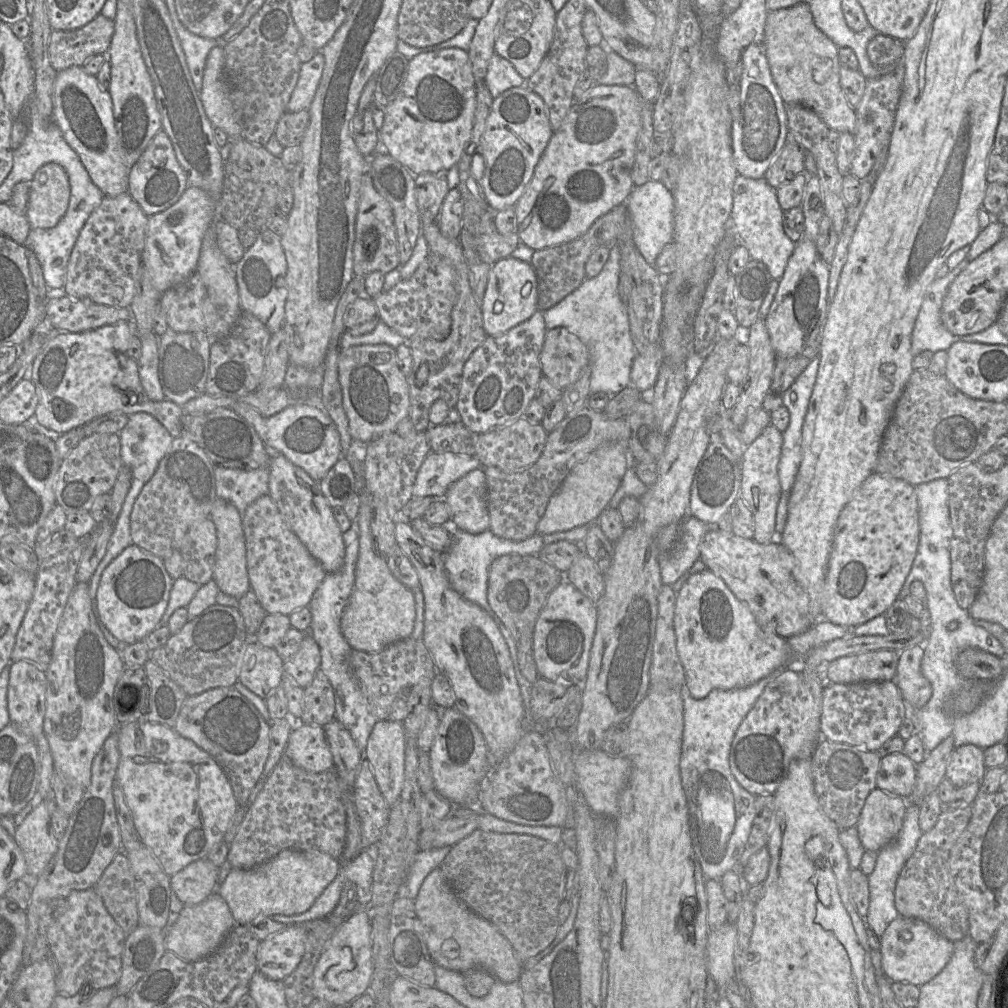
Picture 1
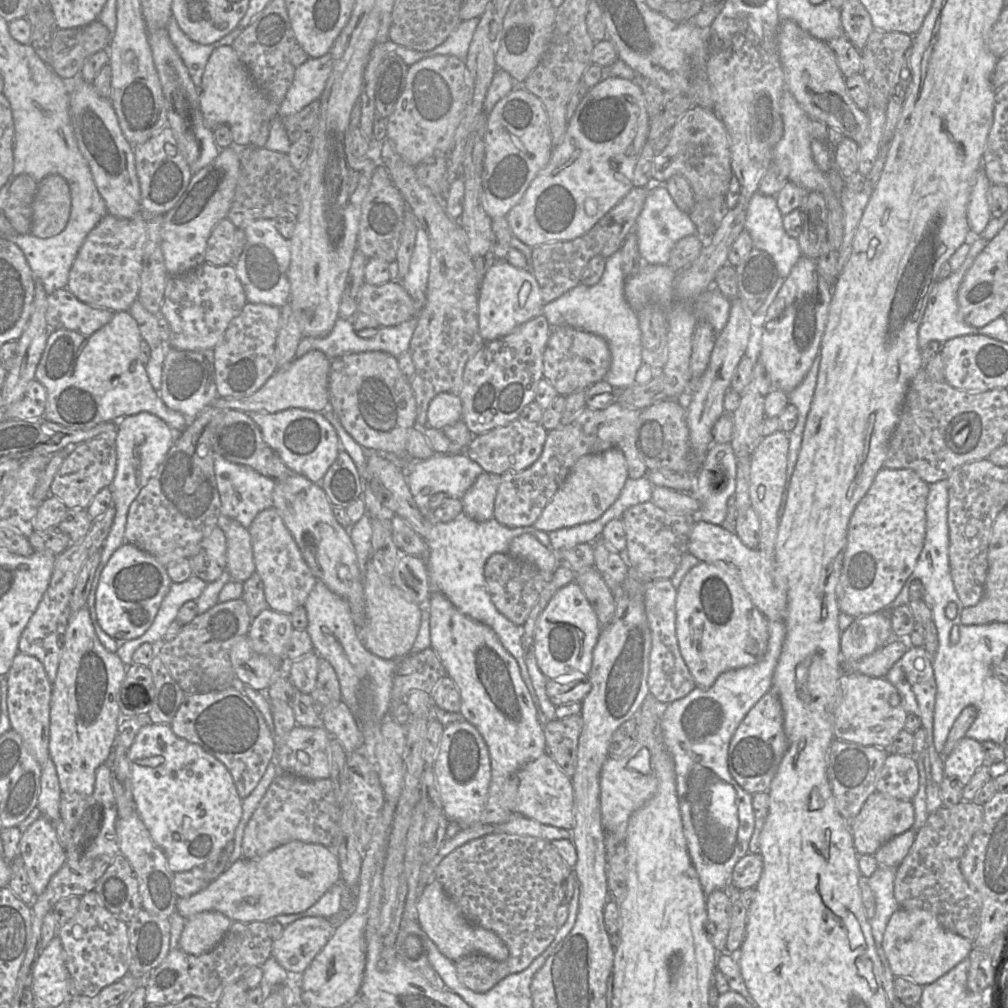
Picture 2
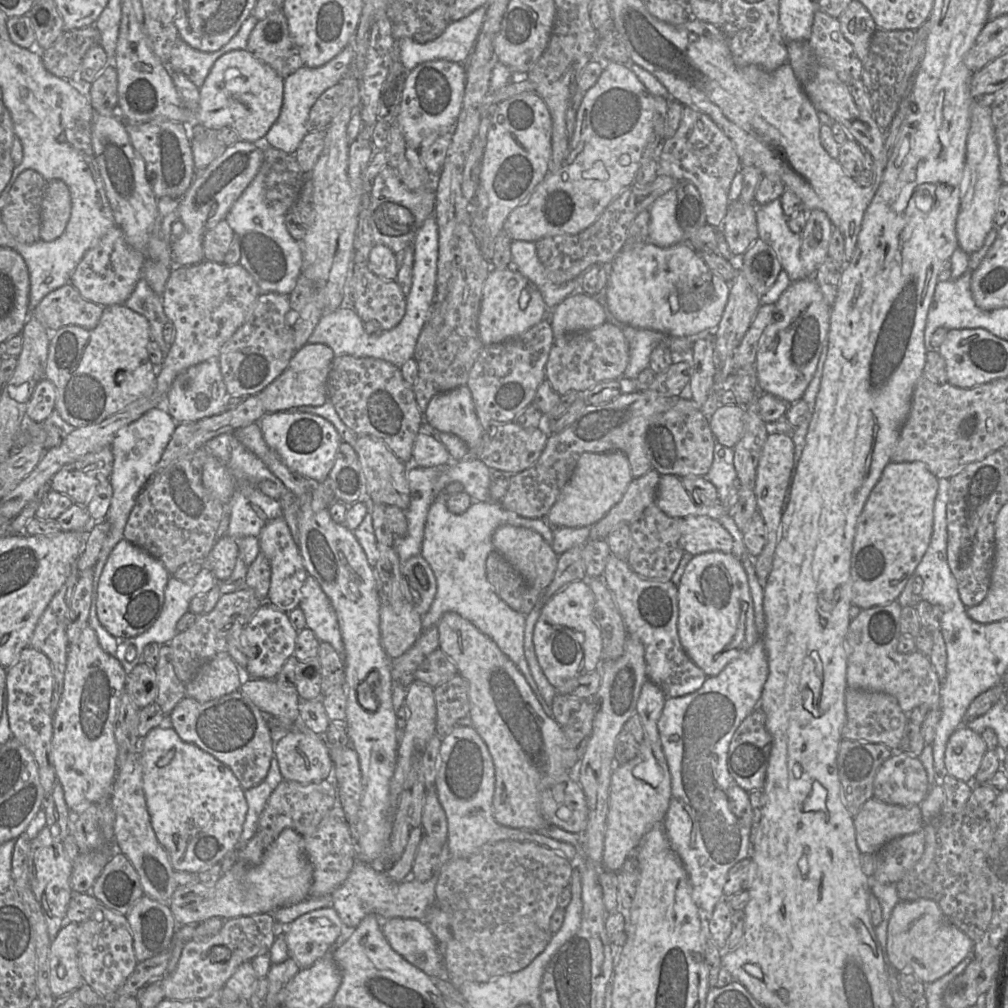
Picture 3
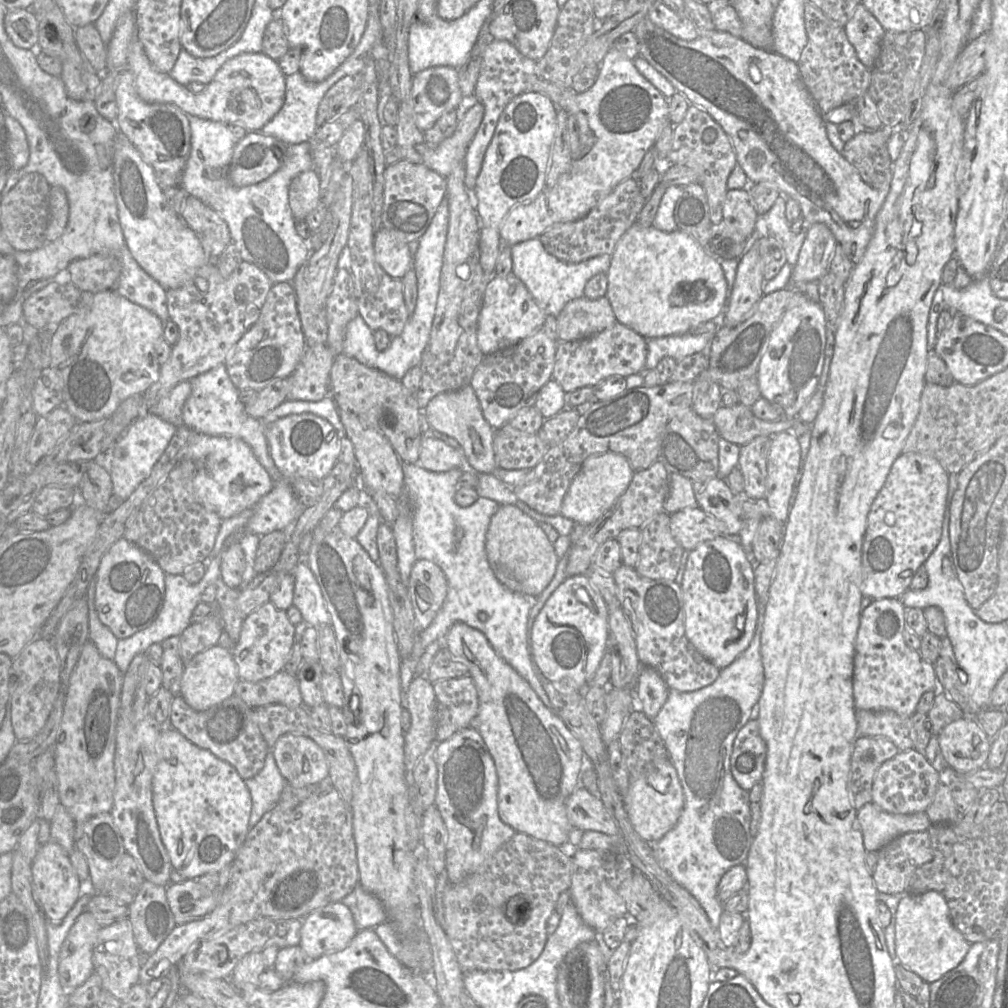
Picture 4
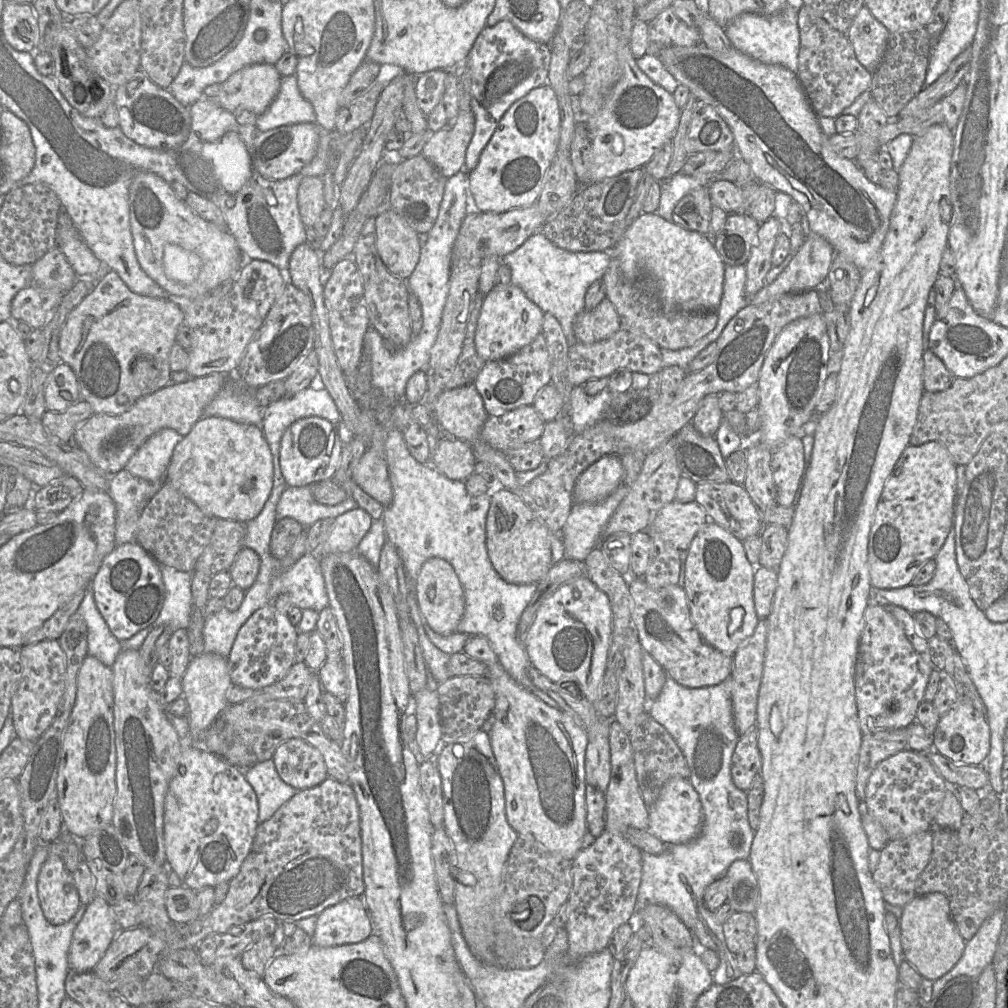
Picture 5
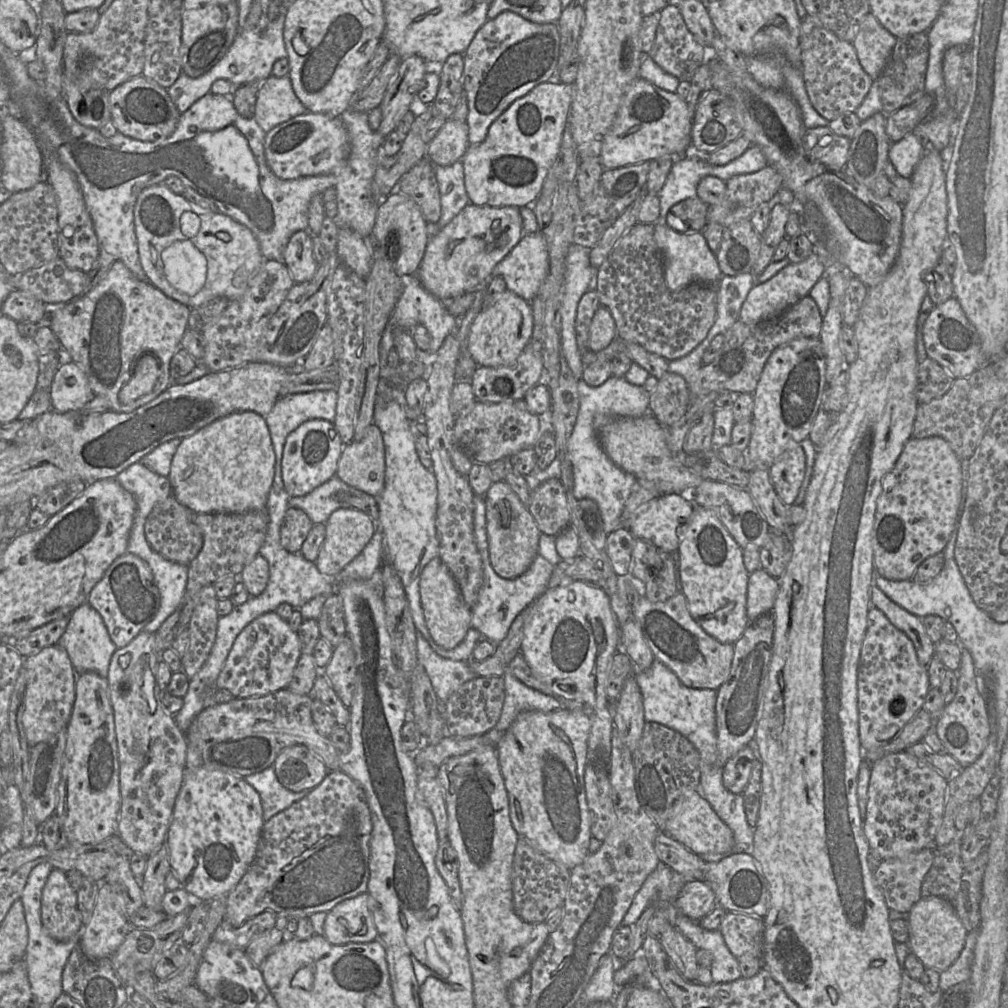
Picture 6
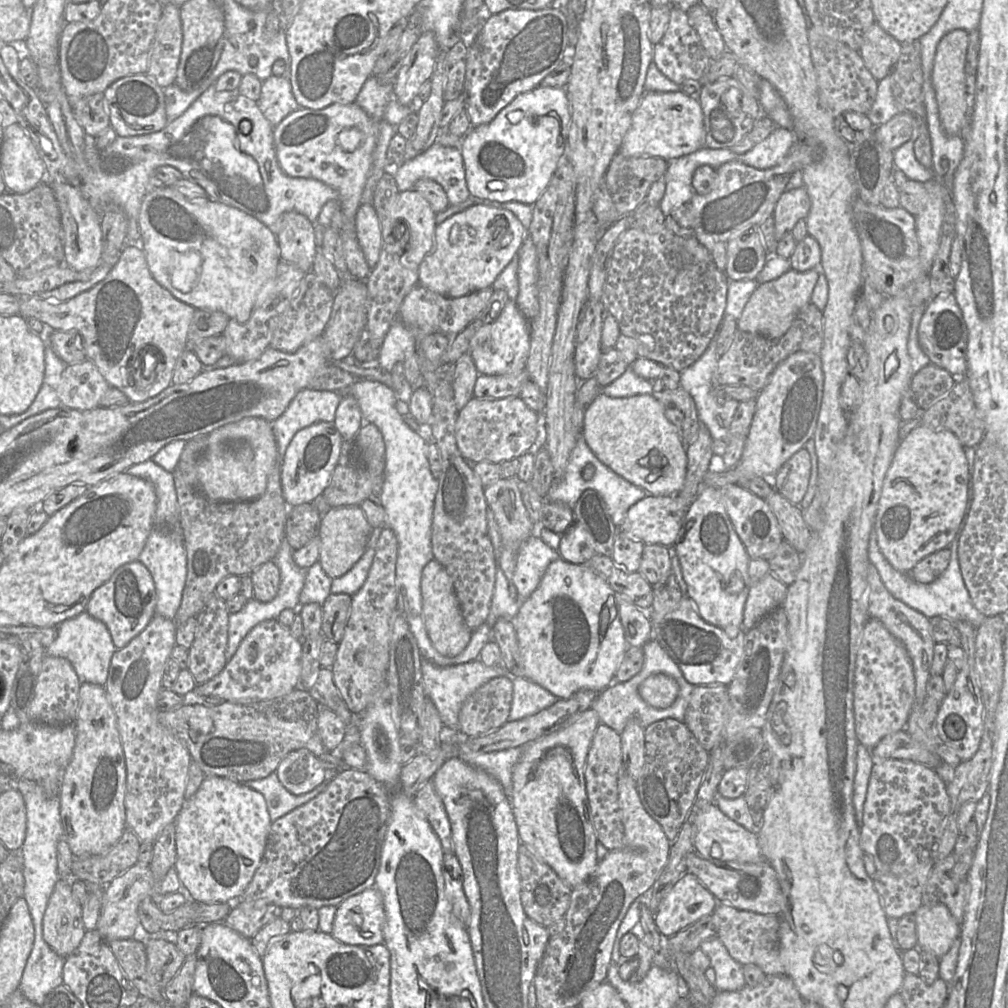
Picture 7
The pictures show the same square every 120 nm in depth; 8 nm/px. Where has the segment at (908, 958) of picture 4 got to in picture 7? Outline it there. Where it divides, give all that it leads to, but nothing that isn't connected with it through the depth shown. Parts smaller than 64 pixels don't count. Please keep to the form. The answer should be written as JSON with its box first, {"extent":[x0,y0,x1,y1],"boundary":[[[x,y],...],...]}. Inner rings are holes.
{"extent":[916,903,960,959],"boundary":[[[943,903],[934,906],[922,905],[916,912],[917,948],[920,951],[933,953],[938,959],[944,956],[951,948],[954,940],[960,936],[960,925],[950,910]]]}

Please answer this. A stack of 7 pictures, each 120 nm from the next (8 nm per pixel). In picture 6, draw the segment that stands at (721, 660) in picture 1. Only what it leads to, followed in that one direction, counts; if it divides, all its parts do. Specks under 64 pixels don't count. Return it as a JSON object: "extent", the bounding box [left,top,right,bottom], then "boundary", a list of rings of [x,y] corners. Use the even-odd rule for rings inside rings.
{"extent":[677,506,750,644],"boundary":[[[694,506],[687,530],[677,549],[680,556],[682,594],[693,619],[721,643],[734,644],[749,624],[746,615],[750,573],[743,562],[743,549],[712,509]]]}

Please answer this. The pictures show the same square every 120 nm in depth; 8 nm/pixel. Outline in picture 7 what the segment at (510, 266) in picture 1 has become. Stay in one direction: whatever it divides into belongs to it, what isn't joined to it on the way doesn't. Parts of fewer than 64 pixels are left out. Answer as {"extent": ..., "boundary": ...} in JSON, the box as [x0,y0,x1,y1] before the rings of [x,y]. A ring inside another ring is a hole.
{"extent":[469,302,530,375],"boundary":[[[516,302],[506,303],[497,319],[482,325],[470,340],[469,352],[479,374],[504,375],[526,369],[530,349],[529,322],[518,309]]]}

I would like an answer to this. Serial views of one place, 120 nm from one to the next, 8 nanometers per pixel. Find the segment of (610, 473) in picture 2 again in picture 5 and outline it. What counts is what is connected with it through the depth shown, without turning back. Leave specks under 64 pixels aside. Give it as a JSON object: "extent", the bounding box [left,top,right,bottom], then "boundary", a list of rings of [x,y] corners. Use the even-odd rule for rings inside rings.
{"extent":[573,454,624,503],"boundary":[[[608,454],[591,464],[577,479],[573,498],[576,503],[595,503],[609,496],[622,482],[624,468],[620,456]]]}

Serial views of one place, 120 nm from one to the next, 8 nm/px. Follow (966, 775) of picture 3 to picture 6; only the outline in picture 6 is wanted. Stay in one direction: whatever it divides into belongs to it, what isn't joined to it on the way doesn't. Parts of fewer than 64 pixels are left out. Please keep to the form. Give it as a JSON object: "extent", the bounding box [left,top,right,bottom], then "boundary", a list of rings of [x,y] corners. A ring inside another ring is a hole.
{"extent":[934,643,991,767],"boundary":[[[961,643],[958,644],[961,647],[962,656],[960,667],[957,670],[957,693],[935,720],[934,731],[943,742],[946,753],[966,767],[974,763],[987,746],[991,731],[991,714],[986,682],[978,675],[970,652]]]}

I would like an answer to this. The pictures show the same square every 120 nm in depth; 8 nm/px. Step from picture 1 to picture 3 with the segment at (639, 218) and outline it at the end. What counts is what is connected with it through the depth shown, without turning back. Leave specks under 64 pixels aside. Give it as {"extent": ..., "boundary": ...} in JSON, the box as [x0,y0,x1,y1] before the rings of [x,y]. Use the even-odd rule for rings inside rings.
{"extent":[648,188,686,248],"boundary":[[[674,188],[650,205],[648,241],[662,248],[686,241],[685,233],[676,218],[676,205],[677,193]]]}

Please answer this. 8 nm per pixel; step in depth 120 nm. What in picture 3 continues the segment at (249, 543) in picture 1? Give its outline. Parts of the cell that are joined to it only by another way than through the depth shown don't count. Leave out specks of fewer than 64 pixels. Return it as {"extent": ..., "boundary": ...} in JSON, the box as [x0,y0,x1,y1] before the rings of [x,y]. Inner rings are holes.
{"extent":[258,517,308,613],"boundary":[[[283,517],[267,521],[258,536],[260,551],[267,558],[271,567],[271,582],[267,602],[276,609],[289,613],[299,606],[301,589],[308,576],[303,565],[299,547],[294,542],[289,527]]]}

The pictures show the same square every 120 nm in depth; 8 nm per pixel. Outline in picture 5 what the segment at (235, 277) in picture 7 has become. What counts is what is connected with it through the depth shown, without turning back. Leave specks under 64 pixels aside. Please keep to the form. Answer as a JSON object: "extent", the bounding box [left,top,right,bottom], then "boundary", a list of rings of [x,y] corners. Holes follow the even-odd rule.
{"extent":[129,172,247,300],"boundary":[[[139,172],[134,176],[129,187],[129,218],[137,261],[168,297],[189,300],[201,298],[223,281],[239,274],[247,260],[227,228],[221,228],[199,217],[185,201],[176,197],[169,183],[153,173]],[[167,244],[178,245],[200,258],[202,266],[197,279],[178,283],[166,276],[163,253]]]}

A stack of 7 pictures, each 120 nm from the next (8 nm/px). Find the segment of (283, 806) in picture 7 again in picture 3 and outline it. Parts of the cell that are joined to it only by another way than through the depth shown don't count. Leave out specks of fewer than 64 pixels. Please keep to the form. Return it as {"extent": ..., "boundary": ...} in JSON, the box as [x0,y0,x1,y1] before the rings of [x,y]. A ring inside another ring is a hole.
{"extent":[236,756,283,853],"boundary":[[[273,756],[264,780],[258,785],[244,791],[248,810],[243,824],[243,830],[236,847],[238,853],[257,832],[259,817],[266,806],[270,795],[282,780],[283,778],[280,774],[278,761],[276,757]]]}

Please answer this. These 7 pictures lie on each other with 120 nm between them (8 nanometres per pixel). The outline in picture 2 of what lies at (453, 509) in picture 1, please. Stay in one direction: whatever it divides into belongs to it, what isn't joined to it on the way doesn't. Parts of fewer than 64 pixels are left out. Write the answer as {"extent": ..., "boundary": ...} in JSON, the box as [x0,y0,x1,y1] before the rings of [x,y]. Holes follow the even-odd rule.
{"extent":[461,473,500,522],"boundary":[[[481,473],[461,498],[463,514],[478,522],[491,519],[499,483],[500,475]]]}

